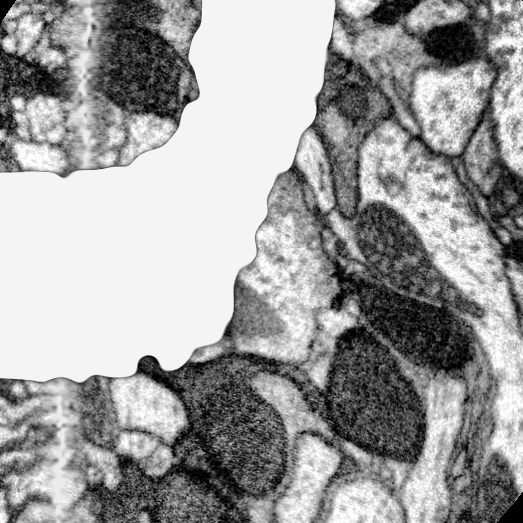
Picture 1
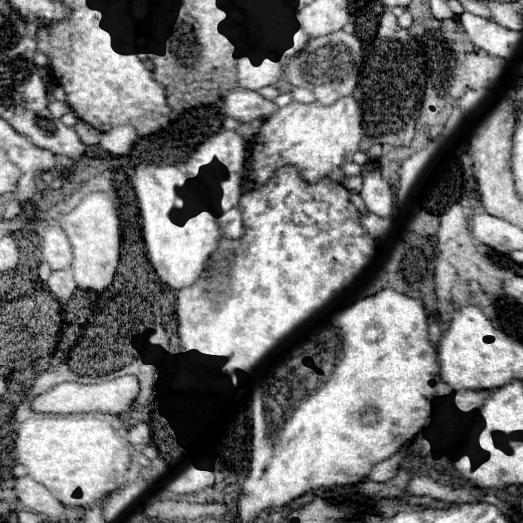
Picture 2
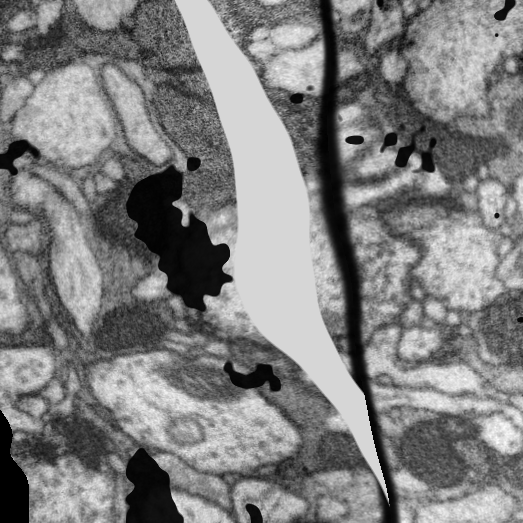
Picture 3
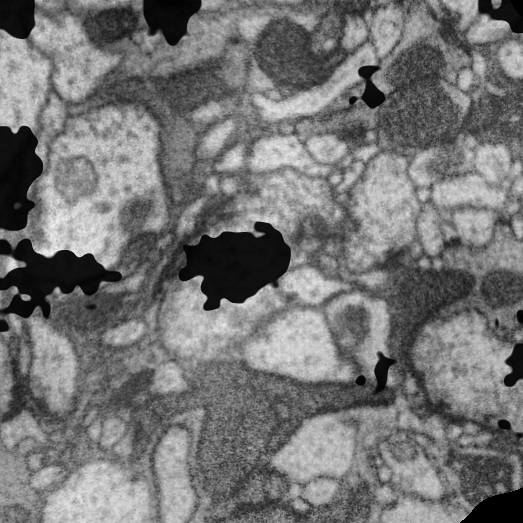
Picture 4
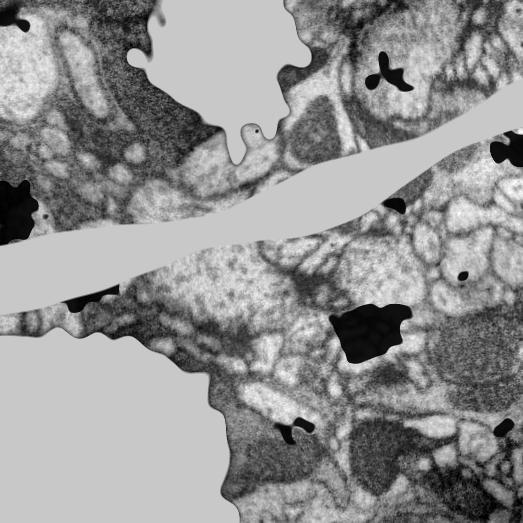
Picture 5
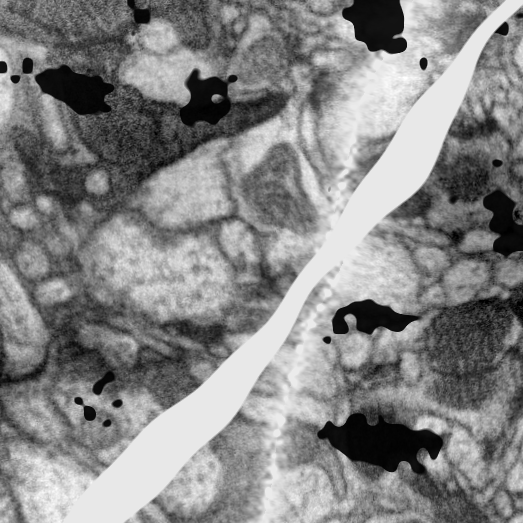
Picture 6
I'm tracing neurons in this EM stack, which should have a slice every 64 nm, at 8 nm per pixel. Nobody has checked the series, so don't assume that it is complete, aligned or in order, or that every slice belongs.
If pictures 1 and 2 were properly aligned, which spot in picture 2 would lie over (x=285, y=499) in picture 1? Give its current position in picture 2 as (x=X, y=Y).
(x=75, y=385)

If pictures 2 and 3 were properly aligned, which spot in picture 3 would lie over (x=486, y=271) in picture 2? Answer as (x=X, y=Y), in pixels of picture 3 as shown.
(x=363, y=521)

